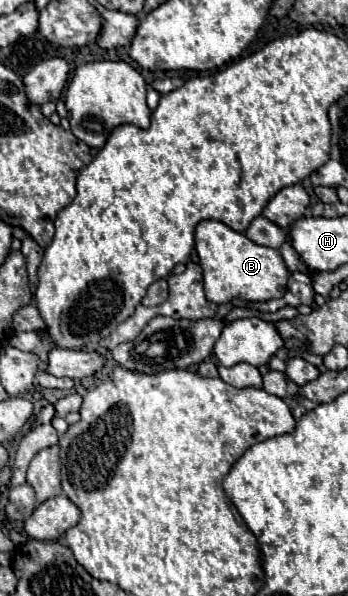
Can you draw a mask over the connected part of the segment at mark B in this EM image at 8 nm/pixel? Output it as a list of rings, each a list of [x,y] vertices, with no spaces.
[[[201,221],[195,229],[195,249],[199,265],[203,269],[205,295],[215,305],[229,303],[231,299],[245,299],[251,303],[263,303],[279,299],[287,291],[289,271],[277,249],[253,243],[243,233],[229,229],[221,221]]]

